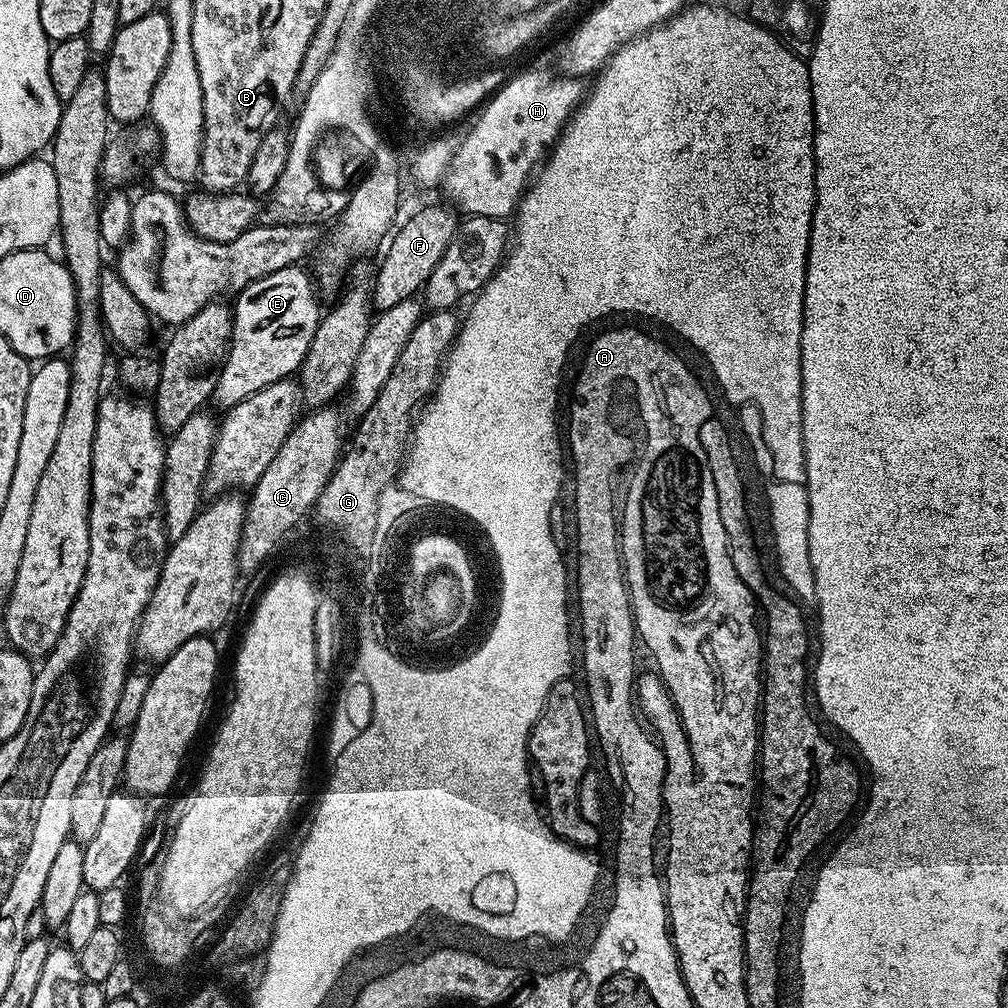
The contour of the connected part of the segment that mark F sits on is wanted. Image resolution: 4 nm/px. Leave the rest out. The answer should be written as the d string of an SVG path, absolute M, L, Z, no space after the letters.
M440 204L420 208L396 234L394 232L391 235L388 250L377 274L375 272L372 278L372 304L375 311L381 312L396 306L398 302L413 299L423 289L430 274L434 274L434 266L442 262L442 254L446 254L446 246L450 246L458 227L457 213L448 208Z

